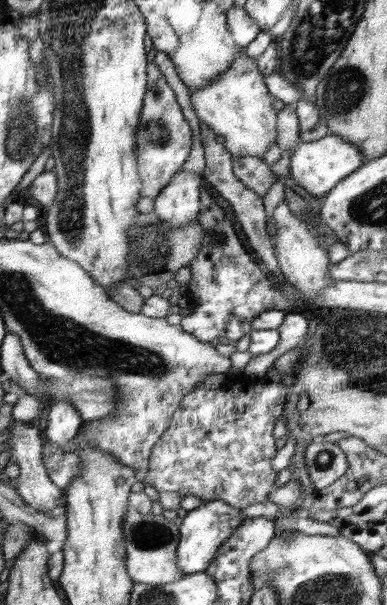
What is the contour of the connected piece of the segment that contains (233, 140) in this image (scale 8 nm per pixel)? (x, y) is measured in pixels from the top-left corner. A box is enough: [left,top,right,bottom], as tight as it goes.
[189,50,277,157]

